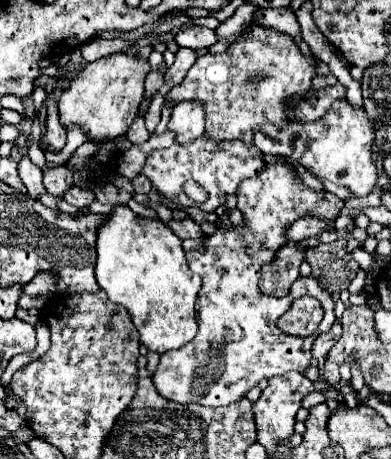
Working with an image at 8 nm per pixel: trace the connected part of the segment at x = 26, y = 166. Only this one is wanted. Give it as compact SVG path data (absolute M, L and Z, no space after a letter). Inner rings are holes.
M22 157L22 159L20 159L18 171L20 171L22 183L26 185L28 195L30 195L32 199L38 199L38 195L46 193L46 189L44 189L44 185L42 185L42 171L30 161L30 157Z

